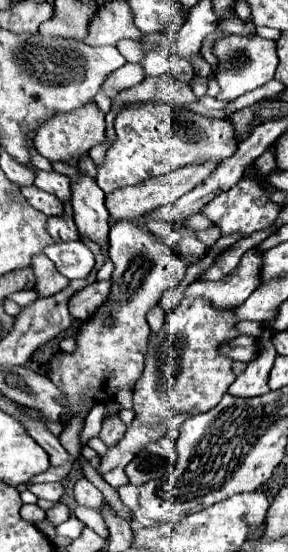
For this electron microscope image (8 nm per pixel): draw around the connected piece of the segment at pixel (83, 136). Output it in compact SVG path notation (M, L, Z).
M91 100L85 106L71 110L71 112L61 112L53 114L45 124L41 124L35 130L33 144L39 150L41 156L47 160L61 160L69 162L71 158L81 158L87 154L95 144L99 144L105 138L105 114L99 110L99 106Z

